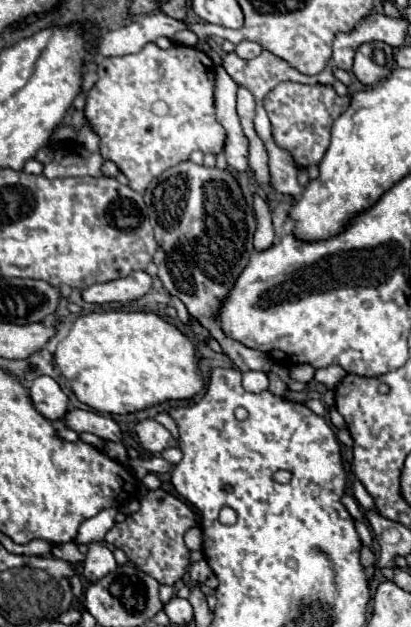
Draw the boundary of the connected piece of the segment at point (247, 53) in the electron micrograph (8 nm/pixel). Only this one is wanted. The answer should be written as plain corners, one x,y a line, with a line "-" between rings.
241,42
237,48
235,48
235,54
239,56
239,58
245,58
245,60
249,60
249,58
255,58
255,56
259,56
261,54
261,46
259,44
255,44
255,42

